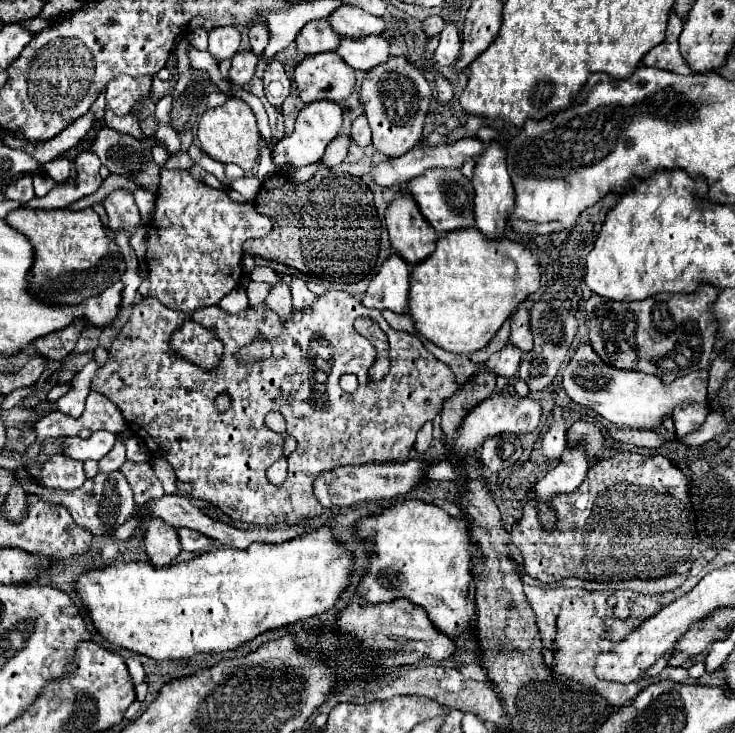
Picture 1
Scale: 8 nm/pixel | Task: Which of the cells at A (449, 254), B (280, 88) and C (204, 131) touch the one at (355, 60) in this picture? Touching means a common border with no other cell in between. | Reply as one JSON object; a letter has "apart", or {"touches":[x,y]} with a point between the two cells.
{"A":"apart","B":"apart","C":"apart"}

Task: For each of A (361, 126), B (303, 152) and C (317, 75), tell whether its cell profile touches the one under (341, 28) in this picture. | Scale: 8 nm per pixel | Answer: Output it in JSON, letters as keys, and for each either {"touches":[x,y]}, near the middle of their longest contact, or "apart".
{"A":"apart","B":"apart","C":"apart"}

